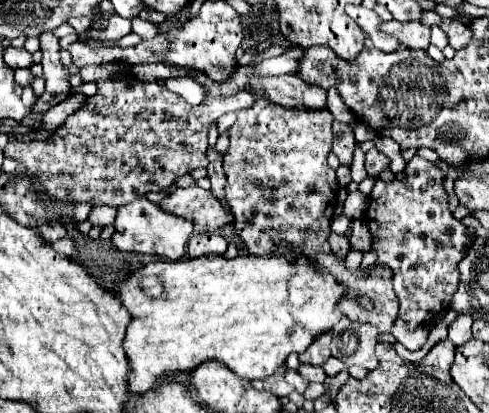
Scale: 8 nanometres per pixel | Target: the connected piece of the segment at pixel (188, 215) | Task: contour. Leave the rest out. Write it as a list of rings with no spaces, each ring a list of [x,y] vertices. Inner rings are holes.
[[[196,185],[188,189],[176,189],[172,195],[164,197],[160,201],[160,209],[192,221],[196,233],[218,231],[232,223],[232,217],[212,195],[212,191],[204,191]]]

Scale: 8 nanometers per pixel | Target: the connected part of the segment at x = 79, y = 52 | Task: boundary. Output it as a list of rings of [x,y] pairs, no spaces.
[[[208,1],[202,5],[200,13],[194,19],[186,21],[180,29],[172,29],[172,31],[162,33],[150,41],[142,41],[134,47],[128,47],[128,49],[90,49],[90,47],[86,47],[84,41],[76,41],[68,47],[68,53],[74,61],[74,65],[78,65],[78,67],[90,65],[90,63],[102,65],[102,63],[114,61],[114,59],[130,61],[130,67],[144,65],[144,63],[170,61],[174,65],[204,71],[214,81],[226,81],[234,73],[234,51],[240,47],[242,37],[244,35],[242,35],[242,25],[240,25],[238,13],[226,1],[216,1],[216,3]]]

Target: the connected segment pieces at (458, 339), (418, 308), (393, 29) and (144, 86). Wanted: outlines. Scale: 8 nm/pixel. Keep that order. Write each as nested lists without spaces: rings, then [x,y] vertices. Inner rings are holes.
[[[460,315],[454,319],[454,323],[450,323],[448,327],[448,339],[454,343],[454,345],[460,345],[464,341],[468,341],[472,337],[472,319],[468,315]]]
[[[412,157],[406,163],[408,177],[404,181],[376,181],[372,189],[372,197],[366,209],[366,221],[372,235],[372,249],[376,251],[378,259],[376,265],[388,265],[394,275],[394,289],[400,299],[400,319],[406,321],[408,331],[414,331],[416,327],[430,323],[436,319],[438,313],[446,311],[450,307],[450,299],[458,287],[458,261],[464,257],[464,247],[472,241],[472,237],[466,235],[466,227],[452,217],[448,209],[448,193],[442,187],[442,179],[446,177],[444,171],[436,169],[434,163]]]
[[[418,21],[382,23],[380,31],[384,31],[386,35],[394,35],[398,39],[398,43],[408,49],[426,49],[430,45],[430,29],[420,25]]]
[[[132,75],[116,77],[108,81],[100,79],[96,81],[96,87],[98,87],[98,93],[88,97],[88,101],[78,111],[68,115],[66,121],[58,127],[58,131],[54,131],[50,139],[38,141],[32,135],[24,135],[20,141],[8,143],[4,147],[4,155],[10,159],[16,159],[18,165],[26,169],[28,175],[32,175],[40,183],[42,193],[48,201],[92,203],[94,207],[98,205],[120,207],[152,191],[164,191],[178,177],[188,175],[194,169],[208,167],[208,157],[206,157],[208,131],[210,131],[210,125],[224,111],[234,111],[234,109],[252,105],[250,91],[242,91],[228,99],[208,97],[200,105],[190,105],[180,95],[170,93],[164,85],[158,85],[154,81],[152,83],[140,81]]]

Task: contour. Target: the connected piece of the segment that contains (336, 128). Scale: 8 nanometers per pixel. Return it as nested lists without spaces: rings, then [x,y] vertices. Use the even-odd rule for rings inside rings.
[[[334,121],[332,131],[334,131],[332,153],[340,159],[340,163],[350,163],[352,161],[352,151],[354,151],[354,135],[352,135],[350,127],[346,127],[340,121]]]

